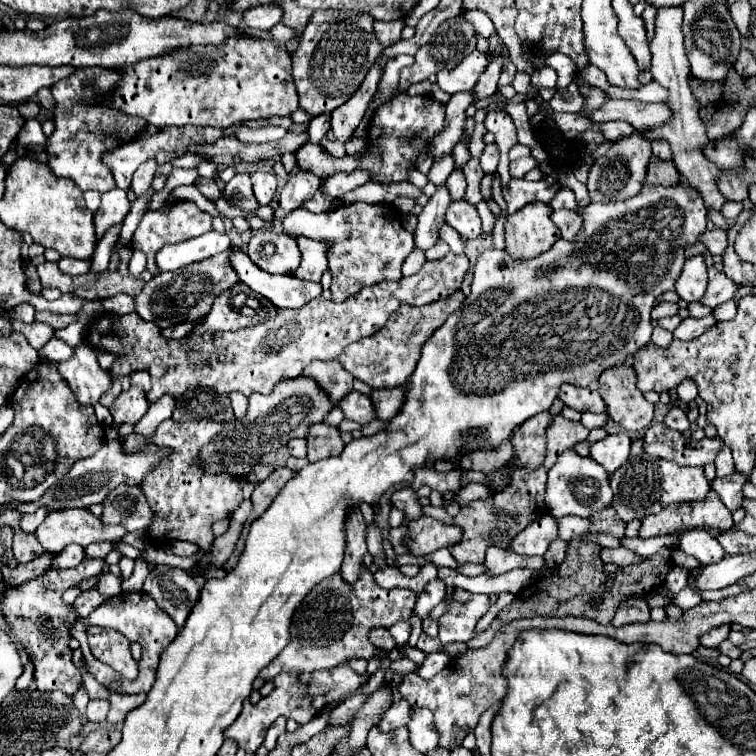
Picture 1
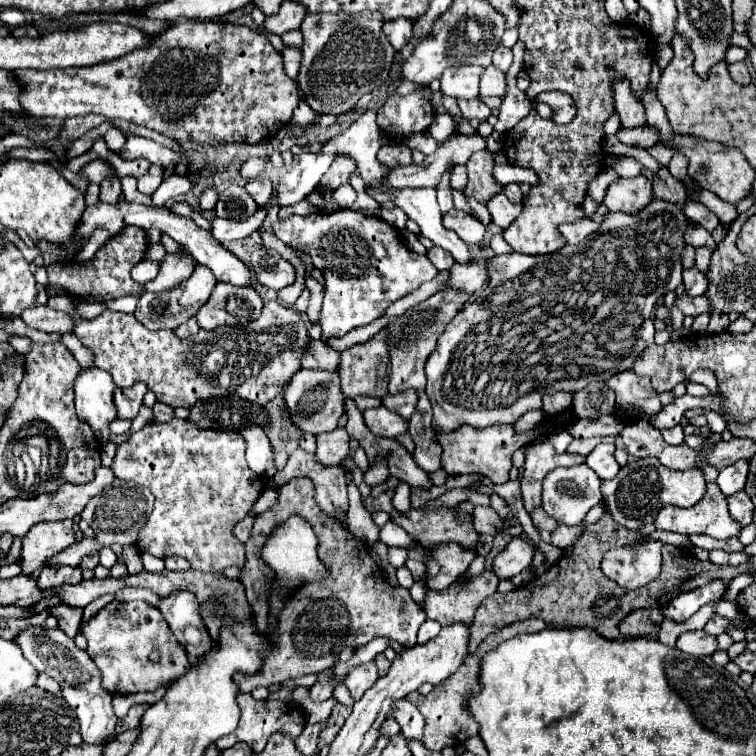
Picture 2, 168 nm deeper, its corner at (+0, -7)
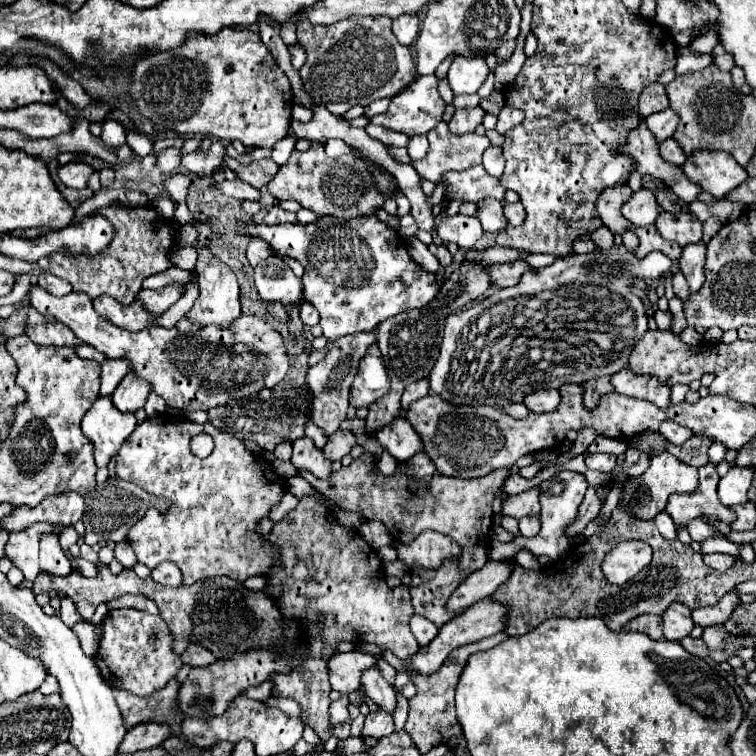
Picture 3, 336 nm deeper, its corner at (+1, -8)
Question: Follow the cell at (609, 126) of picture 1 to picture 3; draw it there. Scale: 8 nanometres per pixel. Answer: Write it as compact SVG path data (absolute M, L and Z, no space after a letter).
M672 109L658 111L658 113L652 113L652 115L646 117L646 125L654 133L656 143L662 143L664 139L672 137L672 133L674 133L674 129L678 125L678 115Z

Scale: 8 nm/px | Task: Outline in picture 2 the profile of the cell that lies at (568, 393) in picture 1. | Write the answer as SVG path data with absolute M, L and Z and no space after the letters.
M555 392L555 394L543 394L543 412L549 416L555 416L567 406L573 404L573 394L571 392Z

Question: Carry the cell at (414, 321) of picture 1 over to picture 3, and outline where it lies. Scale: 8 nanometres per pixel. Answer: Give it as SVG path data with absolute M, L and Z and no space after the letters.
M370 347L366 357L362 357L362 363L358 367L356 379L350 389L350 405L352 407L368 407L382 395L390 391L390 379L386 375L386 369L380 359L378 347Z

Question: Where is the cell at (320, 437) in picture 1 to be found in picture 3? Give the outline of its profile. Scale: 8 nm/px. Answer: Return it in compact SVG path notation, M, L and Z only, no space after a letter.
M338 429L336 433L332 433L332 435L328 437L328 443L324 445L322 451L324 451L326 459L338 461L338 459L342 459L344 455L348 455L354 445L356 445L354 433L348 431L348 429Z

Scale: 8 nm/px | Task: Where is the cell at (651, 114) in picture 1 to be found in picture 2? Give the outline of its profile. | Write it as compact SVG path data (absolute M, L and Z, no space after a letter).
M679 138L677 140L681 152L687 154L689 158L689 176L701 186L717 194L721 200L735 204L737 200L745 198L751 192L751 184L755 180L755 170L745 162L743 154L725 144L715 144L715 142L699 142L699 138Z

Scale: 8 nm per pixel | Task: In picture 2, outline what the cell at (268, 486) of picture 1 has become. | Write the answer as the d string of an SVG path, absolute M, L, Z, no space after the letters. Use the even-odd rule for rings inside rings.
M295 478L279 488L279 502L271 510L257 516L251 536L245 544L247 564L241 570L243 586L247 590L247 600L253 606L255 626L261 634L269 636L269 650L263 654L263 664L255 674L235 674L235 684L239 692L253 692L259 686L271 686L297 678L303 674L323 672L333 666L337 654L343 648L359 648L373 638L389 638L411 648L417 644L417 630L425 620L421 606L417 606L407 588L389 586L383 578L381 568L371 558L369 546L353 536L345 526L319 510L315 502L315 486L309 478ZM289 516L305 518L319 538L319 560L327 568L327 576L321 582L307 582L299 586L289 600L283 604L279 618L273 628L269 628L269 594L275 572L261 560L261 548L273 534L275 524L287 522Z

